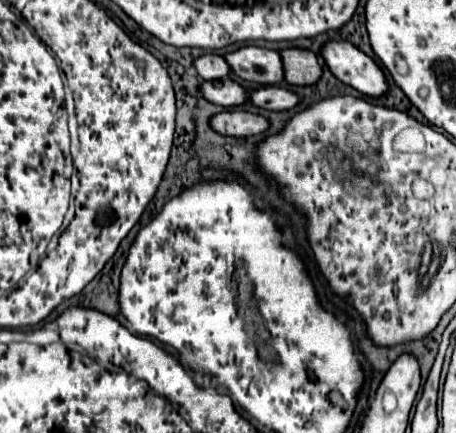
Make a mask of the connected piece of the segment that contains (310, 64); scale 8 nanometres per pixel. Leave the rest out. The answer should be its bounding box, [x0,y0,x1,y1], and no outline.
[280,48,322,86]

